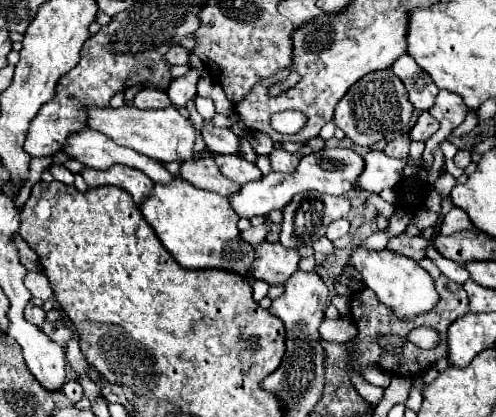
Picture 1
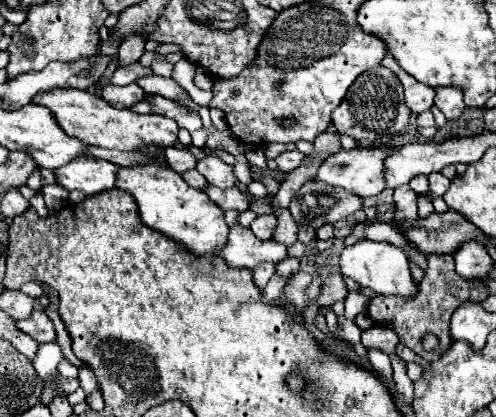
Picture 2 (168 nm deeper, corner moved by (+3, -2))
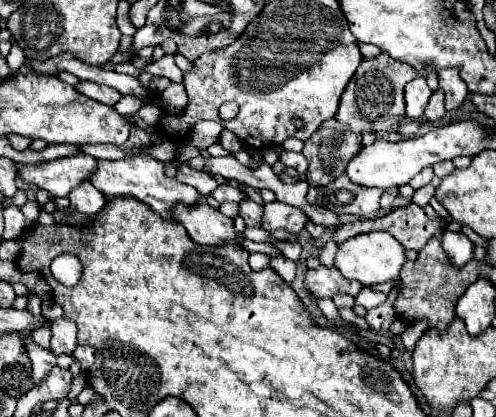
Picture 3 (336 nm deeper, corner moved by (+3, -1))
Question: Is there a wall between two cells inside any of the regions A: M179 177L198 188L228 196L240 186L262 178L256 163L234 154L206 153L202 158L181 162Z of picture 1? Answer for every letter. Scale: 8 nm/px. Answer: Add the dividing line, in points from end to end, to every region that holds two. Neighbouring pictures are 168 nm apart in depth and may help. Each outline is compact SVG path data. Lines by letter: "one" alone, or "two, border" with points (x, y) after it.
A: two, border (212, 154), (213, 161), (219, 170), (240, 185)

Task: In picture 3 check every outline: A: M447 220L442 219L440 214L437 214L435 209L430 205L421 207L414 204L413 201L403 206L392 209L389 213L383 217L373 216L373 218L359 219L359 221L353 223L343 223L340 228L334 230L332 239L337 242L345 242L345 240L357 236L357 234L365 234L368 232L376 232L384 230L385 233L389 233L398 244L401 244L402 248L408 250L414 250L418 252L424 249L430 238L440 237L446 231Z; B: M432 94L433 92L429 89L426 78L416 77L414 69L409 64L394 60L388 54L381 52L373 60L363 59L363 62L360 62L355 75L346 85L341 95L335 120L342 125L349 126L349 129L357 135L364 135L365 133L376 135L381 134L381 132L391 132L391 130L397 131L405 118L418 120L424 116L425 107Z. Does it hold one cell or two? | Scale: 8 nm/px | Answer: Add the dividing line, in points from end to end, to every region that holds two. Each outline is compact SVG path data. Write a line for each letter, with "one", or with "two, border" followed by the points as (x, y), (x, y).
A: one
B: two, border (416, 77), (411, 79), (403, 89), (405, 115), (407, 117)

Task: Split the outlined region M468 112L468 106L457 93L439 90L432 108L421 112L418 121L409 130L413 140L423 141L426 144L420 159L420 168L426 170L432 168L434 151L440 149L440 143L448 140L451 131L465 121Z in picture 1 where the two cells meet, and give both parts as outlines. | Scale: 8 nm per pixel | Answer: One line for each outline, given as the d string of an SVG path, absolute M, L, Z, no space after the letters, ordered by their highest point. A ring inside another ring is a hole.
M439 90L435 103L429 110L432 117L439 121L440 128L436 134L431 135L425 141L426 149L422 153L421 166L429 170L434 163L434 151L440 149L440 143L448 140L451 131L456 129L462 121L465 121L469 108L464 104L464 100L451 91Z
M429 111L421 112L416 124L409 130L415 141L427 141L431 135L436 134L440 128L439 121L432 117Z

